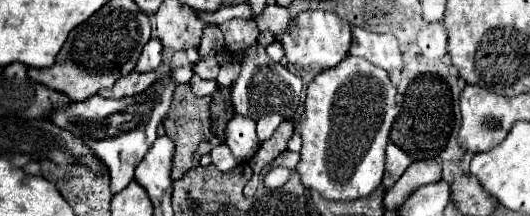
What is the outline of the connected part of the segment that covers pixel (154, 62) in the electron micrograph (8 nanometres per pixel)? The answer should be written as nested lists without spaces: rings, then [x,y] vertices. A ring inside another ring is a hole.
[[[151,38],[151,40],[145,44],[143,52],[141,52],[141,58],[139,58],[137,66],[135,66],[135,72],[143,74],[143,72],[153,72],[153,70],[157,70],[159,64],[161,64],[161,50],[163,50],[161,42],[159,42],[157,38]]]

